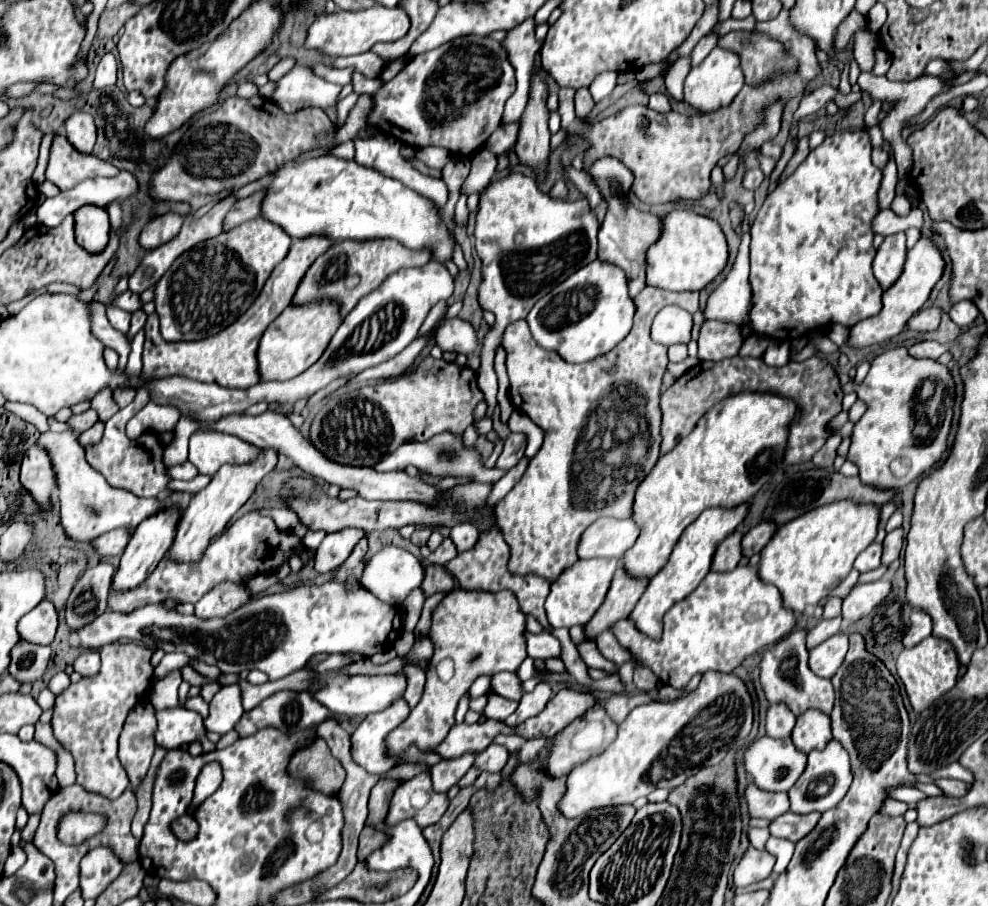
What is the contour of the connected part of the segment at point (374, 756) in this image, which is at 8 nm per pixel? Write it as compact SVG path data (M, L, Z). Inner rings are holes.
M398 699L394 705L382 713L368 715L352 733L352 757L356 765L362 765L368 773L384 775L396 765L392 757L386 757L384 739L396 729L410 713L410 707L404 699Z

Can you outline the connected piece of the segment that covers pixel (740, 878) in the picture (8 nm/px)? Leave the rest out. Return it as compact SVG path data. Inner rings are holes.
M748 847L746 853L742 855L740 863L736 865L734 885L748 887L752 883L758 883L772 873L772 867L774 867L774 857L770 857L770 853Z

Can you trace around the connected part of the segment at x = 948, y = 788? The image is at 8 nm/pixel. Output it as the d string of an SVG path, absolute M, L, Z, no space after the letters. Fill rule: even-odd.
M938 779L934 783L950 797L962 797L968 791L968 785L964 781L956 781L956 779Z

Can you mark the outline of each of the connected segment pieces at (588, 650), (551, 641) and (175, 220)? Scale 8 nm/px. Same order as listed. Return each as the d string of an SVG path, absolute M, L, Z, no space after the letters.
M583 641L577 649L587 667L601 669L611 674L617 673L618 667L600 654L594 641Z
M526 631L526 643L528 643L528 655L534 659L546 659L546 657L560 657L560 643L558 639L548 633L530 633Z
M164 213L154 217L140 233L140 245L146 249L160 247L168 243L172 237L178 235L180 227L184 223L184 217L178 213Z

